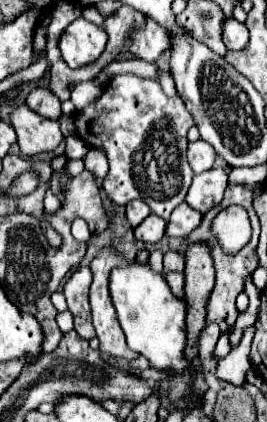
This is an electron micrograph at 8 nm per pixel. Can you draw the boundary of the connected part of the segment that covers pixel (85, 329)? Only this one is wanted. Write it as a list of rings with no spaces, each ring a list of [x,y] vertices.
[[[80,266],[70,280],[64,284],[64,296],[68,302],[68,310],[74,316],[74,324],[76,324],[76,332],[84,338],[90,340],[96,336],[94,328],[92,328],[92,320],[90,320],[90,306],[88,306],[88,288],[92,282],[92,272],[88,266]]]

